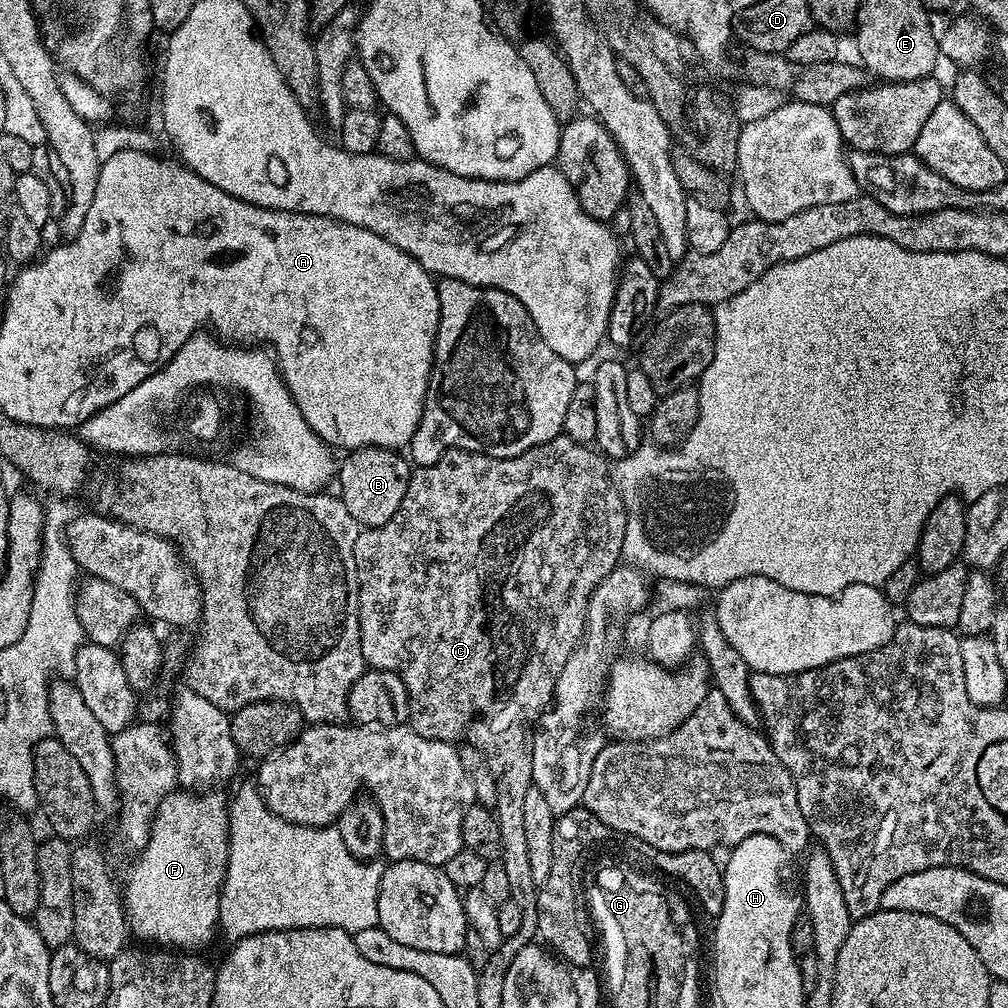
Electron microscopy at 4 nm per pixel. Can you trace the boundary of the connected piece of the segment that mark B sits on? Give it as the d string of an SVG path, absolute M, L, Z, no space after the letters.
M353 448L345 456L348 457L338 464L338 495L346 510L350 510L364 528L377 528L390 522L402 506L402 498L412 481L413 465L405 457L404 461L399 451L391 448Z

